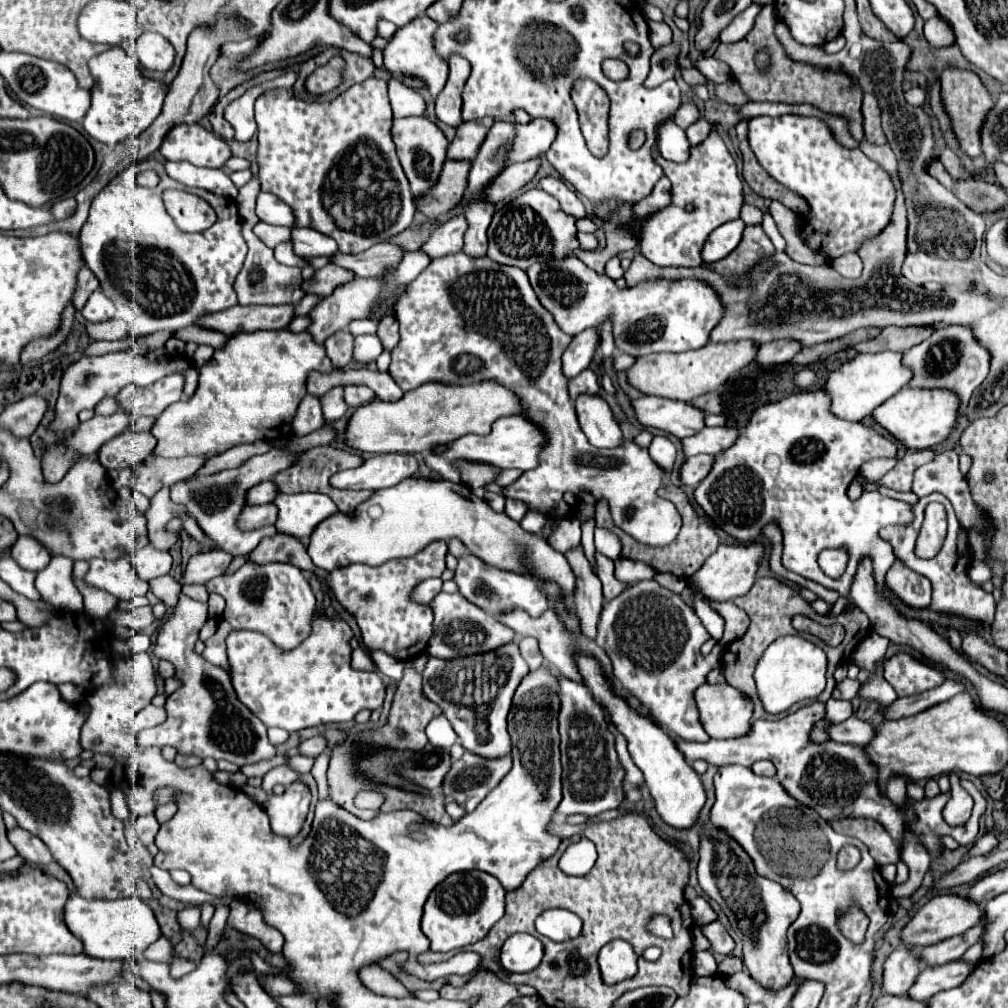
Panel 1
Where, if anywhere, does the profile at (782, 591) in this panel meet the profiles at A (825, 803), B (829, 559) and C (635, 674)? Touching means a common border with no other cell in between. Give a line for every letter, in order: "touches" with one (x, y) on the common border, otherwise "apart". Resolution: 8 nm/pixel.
A: touches (762, 718)
B: apart
C: touches (721, 657)

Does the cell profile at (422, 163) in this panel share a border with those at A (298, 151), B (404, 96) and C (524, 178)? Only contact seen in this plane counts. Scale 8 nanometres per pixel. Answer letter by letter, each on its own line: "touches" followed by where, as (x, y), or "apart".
A: touches (400, 162)
B: touches (408, 116)
C: apart

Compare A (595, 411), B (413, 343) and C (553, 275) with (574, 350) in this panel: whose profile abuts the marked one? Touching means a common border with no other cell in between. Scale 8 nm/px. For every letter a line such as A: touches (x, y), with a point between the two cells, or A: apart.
A: apart
B: touches (561, 360)
C: touches (585, 329)

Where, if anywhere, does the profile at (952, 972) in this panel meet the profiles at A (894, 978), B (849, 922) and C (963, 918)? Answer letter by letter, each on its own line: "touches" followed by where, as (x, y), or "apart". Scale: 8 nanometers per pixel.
A: touches (916, 978)
B: apart
C: apart

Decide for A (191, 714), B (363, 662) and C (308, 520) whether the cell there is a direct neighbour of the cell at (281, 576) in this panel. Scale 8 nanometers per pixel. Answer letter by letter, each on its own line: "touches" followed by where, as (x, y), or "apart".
A: touches (213, 663)
B: apart
C: apart

